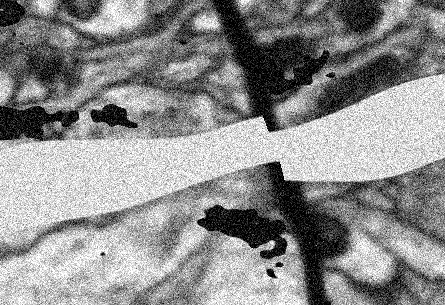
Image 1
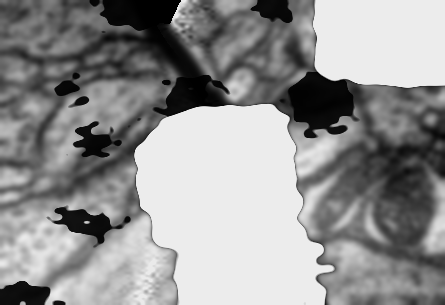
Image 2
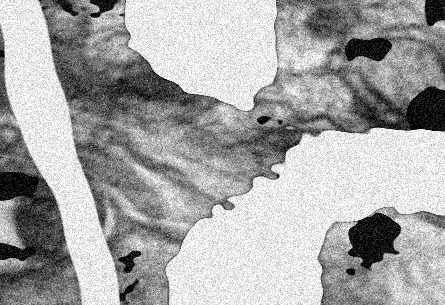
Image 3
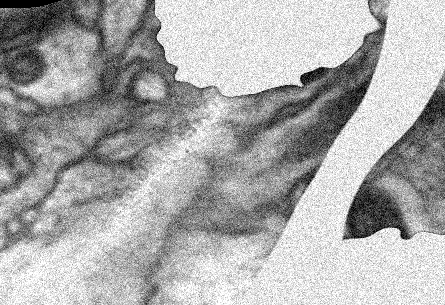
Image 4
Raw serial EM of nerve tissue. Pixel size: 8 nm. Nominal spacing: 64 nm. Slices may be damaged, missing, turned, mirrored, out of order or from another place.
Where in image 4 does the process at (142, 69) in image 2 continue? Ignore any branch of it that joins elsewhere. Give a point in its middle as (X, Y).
(1, 99)

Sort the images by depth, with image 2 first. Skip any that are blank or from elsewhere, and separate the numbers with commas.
2, 3, 4, 1

